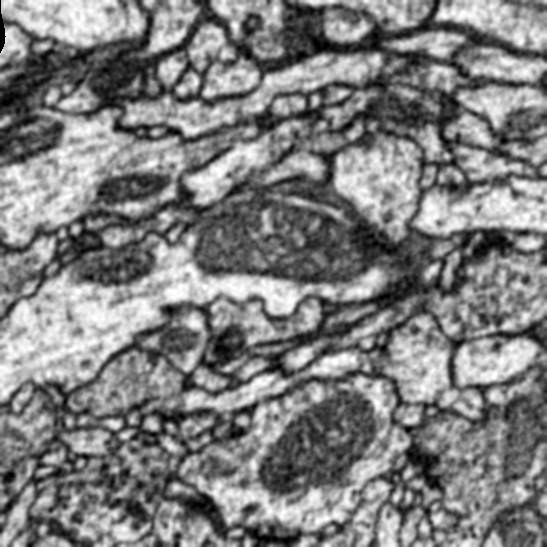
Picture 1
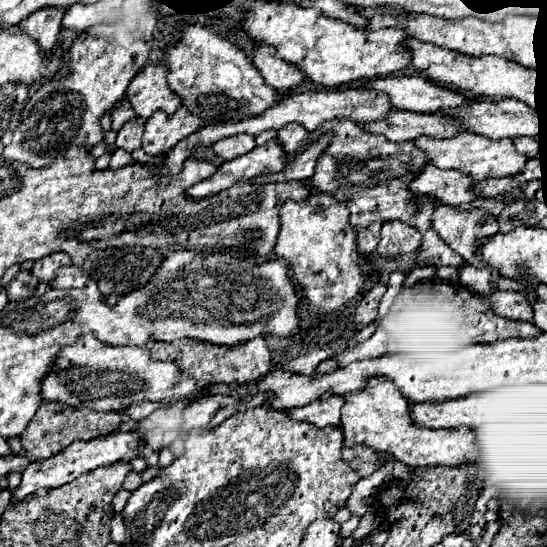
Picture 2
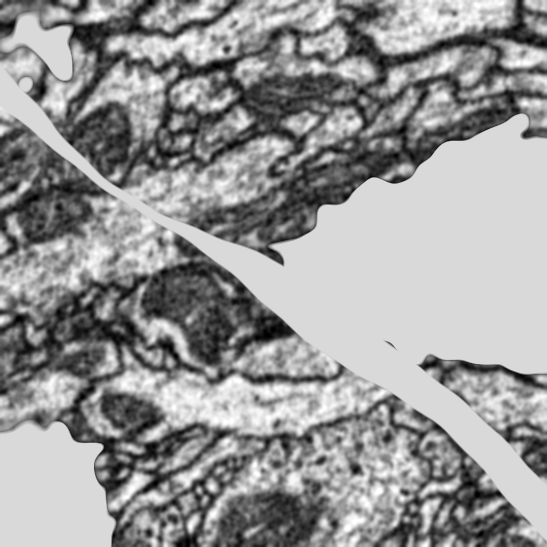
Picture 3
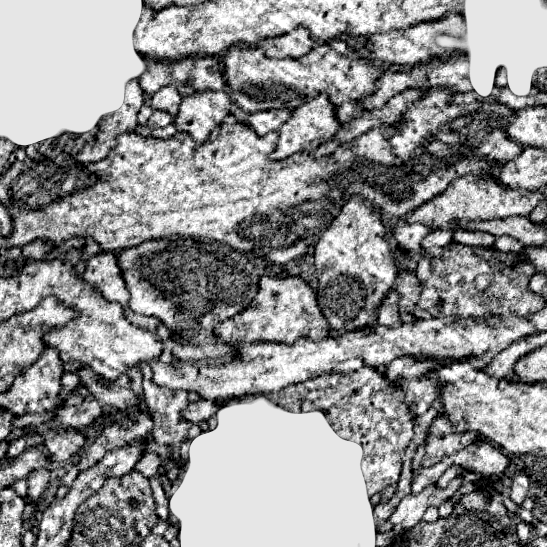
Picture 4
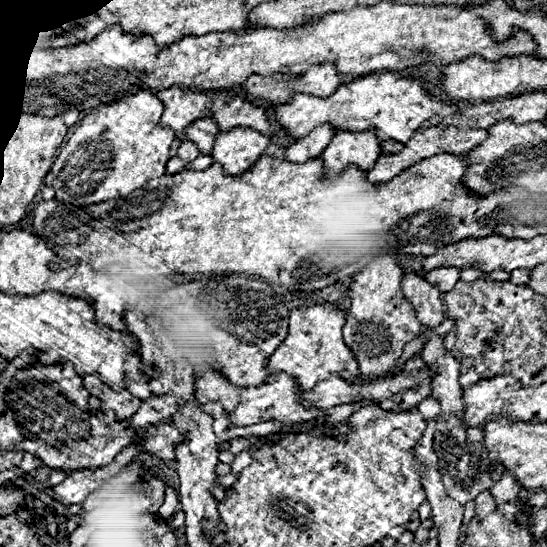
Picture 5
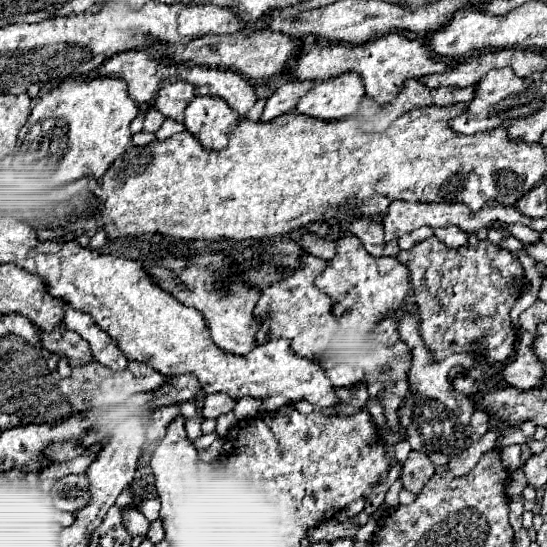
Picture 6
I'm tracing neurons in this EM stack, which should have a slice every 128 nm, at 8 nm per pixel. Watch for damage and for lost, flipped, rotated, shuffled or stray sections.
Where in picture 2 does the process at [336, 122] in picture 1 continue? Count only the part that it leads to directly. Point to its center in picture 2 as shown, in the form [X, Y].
[373, 176]

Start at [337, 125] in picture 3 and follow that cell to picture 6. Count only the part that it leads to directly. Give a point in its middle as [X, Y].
[339, 99]

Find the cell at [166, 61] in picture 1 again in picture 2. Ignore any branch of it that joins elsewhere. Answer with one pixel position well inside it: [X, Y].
[123, 112]

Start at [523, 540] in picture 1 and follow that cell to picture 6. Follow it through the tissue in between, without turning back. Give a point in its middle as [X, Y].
[458, 532]

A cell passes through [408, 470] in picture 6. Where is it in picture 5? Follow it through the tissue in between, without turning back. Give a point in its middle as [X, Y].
[448, 516]

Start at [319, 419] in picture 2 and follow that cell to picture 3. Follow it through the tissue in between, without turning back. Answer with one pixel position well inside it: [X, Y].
[407, 413]

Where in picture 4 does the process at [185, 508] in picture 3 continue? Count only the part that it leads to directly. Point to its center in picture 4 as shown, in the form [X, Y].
[148, 465]

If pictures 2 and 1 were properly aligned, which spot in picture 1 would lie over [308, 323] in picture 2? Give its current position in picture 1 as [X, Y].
[364, 275]

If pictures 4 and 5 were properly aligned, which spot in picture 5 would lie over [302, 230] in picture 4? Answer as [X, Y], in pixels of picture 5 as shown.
[332, 266]

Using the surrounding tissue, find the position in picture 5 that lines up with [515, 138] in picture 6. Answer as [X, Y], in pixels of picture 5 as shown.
[546, 180]

